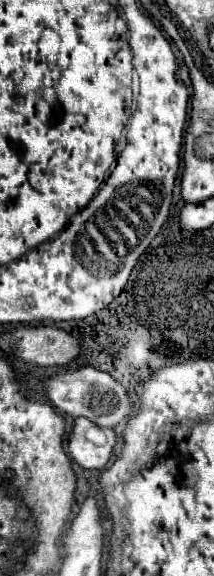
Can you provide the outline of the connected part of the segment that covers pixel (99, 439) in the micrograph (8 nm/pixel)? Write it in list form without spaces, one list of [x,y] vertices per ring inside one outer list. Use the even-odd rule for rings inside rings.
[[[84,417],[74,419],[72,431],[68,435],[68,451],[80,467],[100,471],[112,457],[114,447],[116,447],[114,429],[100,427]]]

